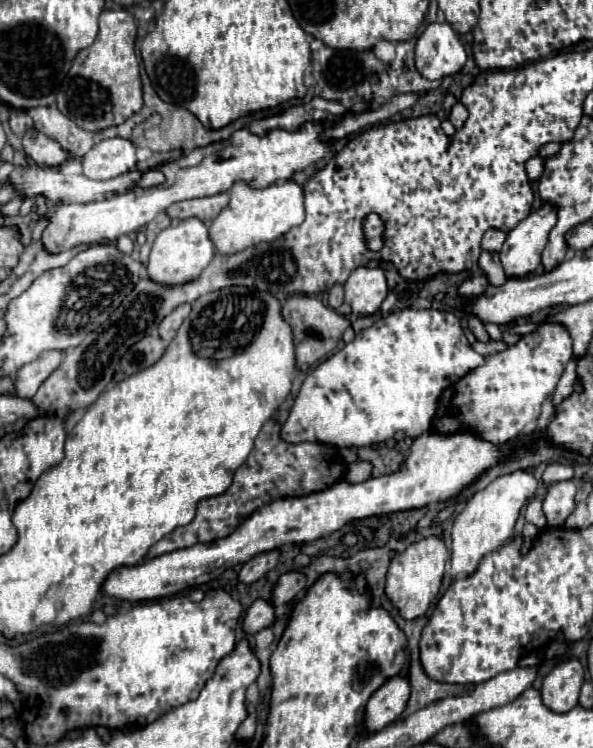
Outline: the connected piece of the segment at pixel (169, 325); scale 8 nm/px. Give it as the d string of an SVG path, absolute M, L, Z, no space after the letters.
M183 304L177 306L167 318L163 318L163 322L159 324L159 334L165 342L171 342L179 330L179 326L183 324L183 320L191 314L191 304Z

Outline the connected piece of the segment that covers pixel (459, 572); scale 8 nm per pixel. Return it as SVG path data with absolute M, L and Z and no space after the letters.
M513 472L507 476L497 478L495 482L491 482L485 490L477 492L465 506L465 510L455 518L453 522L453 530L451 530L451 568L449 574L455 580L467 578L471 576L481 558L493 550L497 550L503 542L507 542L513 534L515 522L519 518L519 510L523 508L523 504L535 494L537 490L537 480L531 472Z

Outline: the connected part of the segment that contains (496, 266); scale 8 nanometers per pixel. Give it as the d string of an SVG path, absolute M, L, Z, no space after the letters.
M485 250L485 252L479 256L479 266L481 266L481 270L487 274L487 278L489 278L489 282L491 282L493 286L501 286L501 284L507 280L505 270L503 270L501 260L499 260L499 252L487 252L487 250Z

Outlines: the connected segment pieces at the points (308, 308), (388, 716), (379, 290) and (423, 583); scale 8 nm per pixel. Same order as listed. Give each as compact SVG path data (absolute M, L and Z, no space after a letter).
M295 294L289 296L283 302L283 310L281 310L283 320L291 326L293 332L293 340L295 340L295 358L297 358L297 368L301 372L307 372L311 366L321 364L339 344L343 332L349 328L349 320L341 314L337 314L335 310L331 310L329 306L325 306L317 296L309 296L305 294Z
M407 676L389 678L371 696L371 702L367 702L367 714L365 714L367 730L377 732L387 724L395 722L405 710L409 696L411 696L411 684Z
M359 268L345 282L345 302L357 316L375 314L387 294L387 281L381 268Z
M427 536L427 538L419 540L419 542L413 542L401 554L393 556L389 572L387 572L385 592L391 598L391 602L399 608L399 612L401 612L401 616L405 620L419 618L429 610L431 602L439 594L447 558L449 558L449 550L445 548L443 540L437 538L437 536Z

